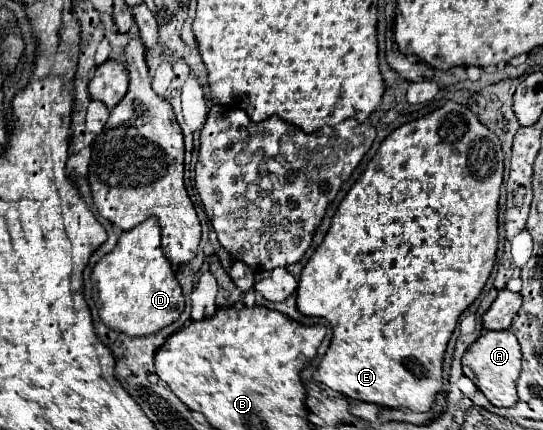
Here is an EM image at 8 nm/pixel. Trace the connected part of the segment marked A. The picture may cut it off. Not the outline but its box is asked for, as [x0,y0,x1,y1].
[462,330,520,408]

